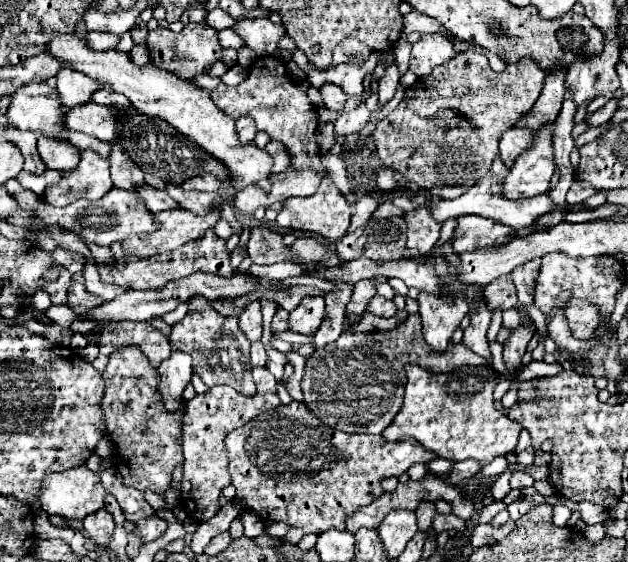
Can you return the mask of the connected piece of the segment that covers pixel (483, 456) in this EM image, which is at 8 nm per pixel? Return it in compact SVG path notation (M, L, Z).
M407 364L405 372L405 400L395 420L385 428L385 440L399 440L409 436L445 460L459 462L473 458L481 468L491 464L497 456L505 456L515 450L523 426L509 420L495 408L493 368L471 366L449 374L435 374L417 364Z

